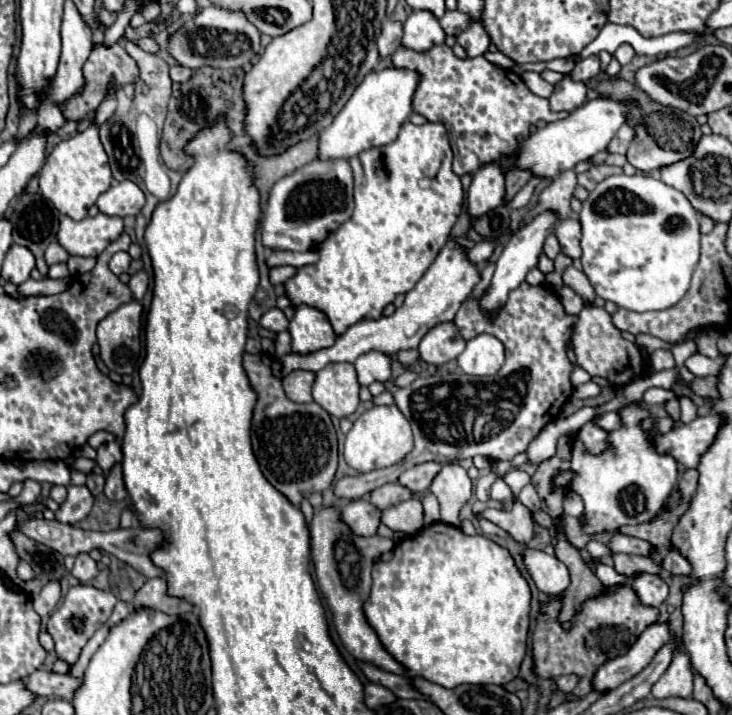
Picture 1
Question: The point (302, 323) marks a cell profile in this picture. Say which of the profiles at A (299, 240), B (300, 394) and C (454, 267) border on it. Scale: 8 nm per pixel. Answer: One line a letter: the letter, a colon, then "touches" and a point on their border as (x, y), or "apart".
A: apart
B: apart
C: touches (315, 350)

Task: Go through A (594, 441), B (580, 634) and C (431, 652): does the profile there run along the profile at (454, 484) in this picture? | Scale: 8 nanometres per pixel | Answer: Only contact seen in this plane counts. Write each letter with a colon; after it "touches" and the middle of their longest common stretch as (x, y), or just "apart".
A: apart
B: apart
C: touches (448, 523)

